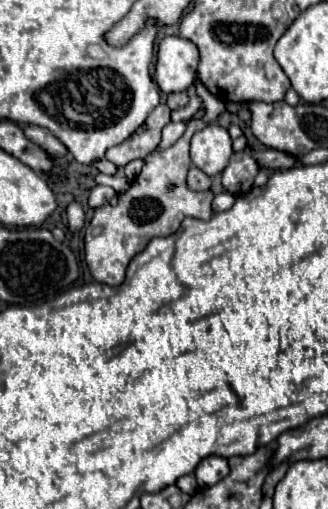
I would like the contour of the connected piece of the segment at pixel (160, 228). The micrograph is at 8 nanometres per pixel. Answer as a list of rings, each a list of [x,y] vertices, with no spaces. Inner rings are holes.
[[[192,118],[186,124],[186,132],[180,136],[176,144],[172,144],[168,150],[152,152],[146,156],[146,164],[138,178],[132,182],[130,190],[122,194],[116,206],[106,204],[104,208],[98,208],[92,216],[90,226],[86,228],[84,236],[84,252],[86,252],[86,264],[96,282],[108,284],[108,286],[120,286],[124,282],[124,272],[130,260],[142,252],[148,242],[156,236],[170,236],[176,232],[180,222],[184,218],[200,218],[210,220],[212,216],[212,192],[192,192],[186,186],[186,174],[190,166],[190,138],[194,132],[202,130],[208,124],[206,118]]]

